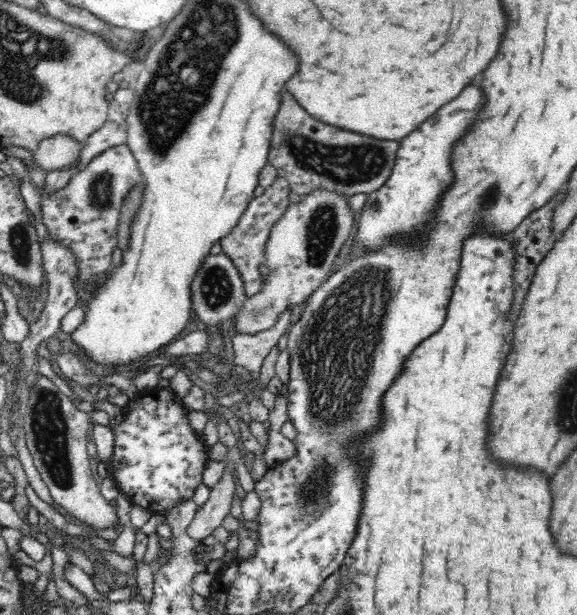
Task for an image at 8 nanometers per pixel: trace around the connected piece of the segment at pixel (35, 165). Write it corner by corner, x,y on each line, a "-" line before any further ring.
55,136
43,140
31,156
29,170
42,170
46,175
51,172
68,170
72,175
79,174
82,145
66,136

